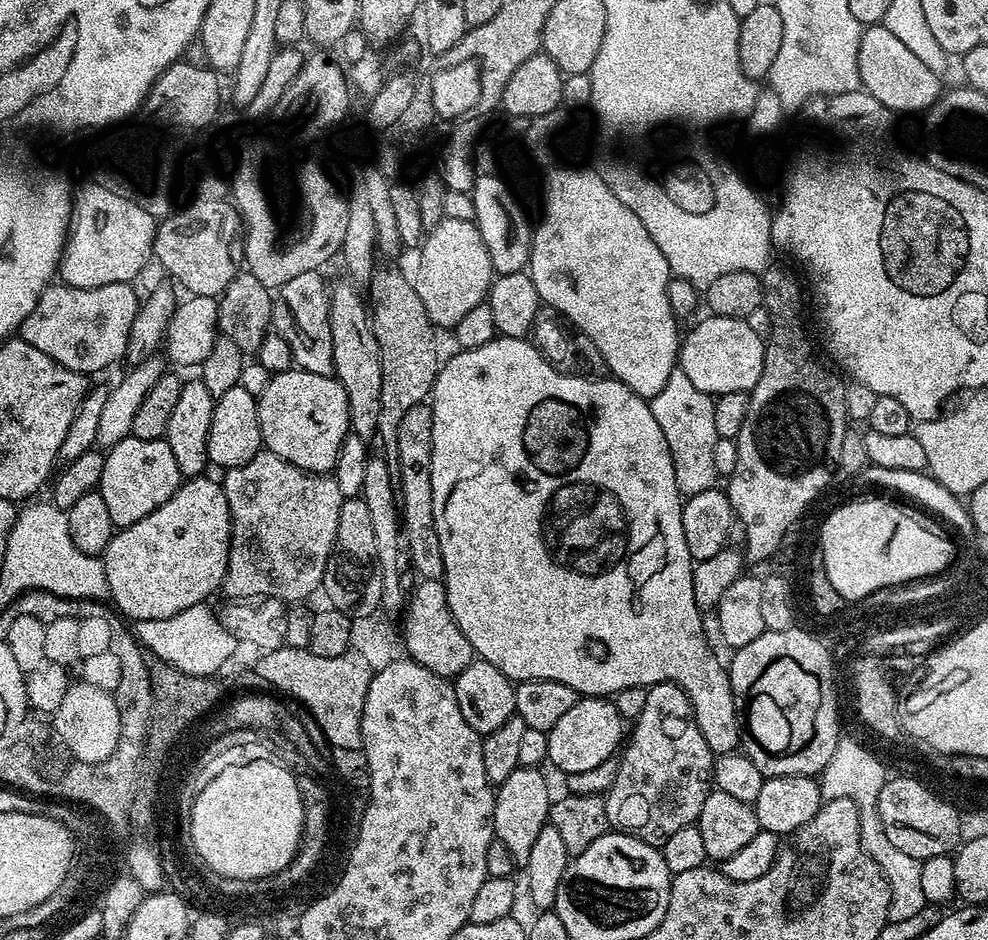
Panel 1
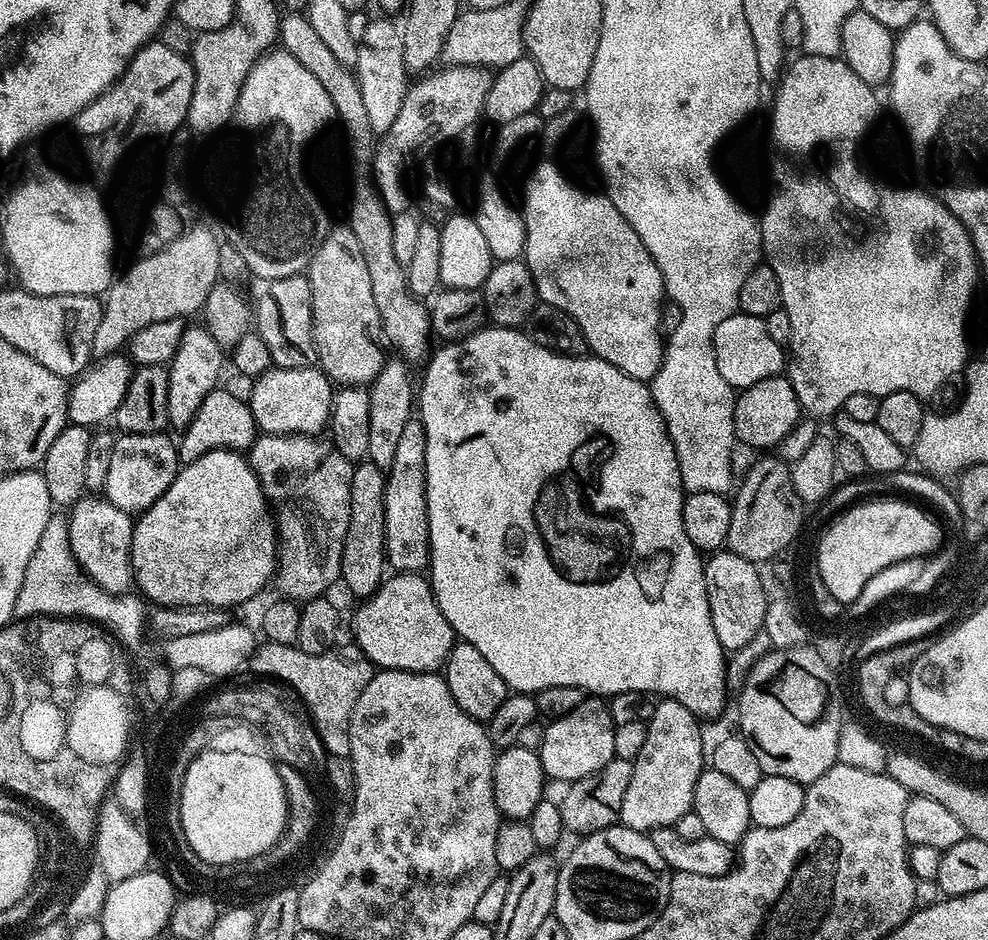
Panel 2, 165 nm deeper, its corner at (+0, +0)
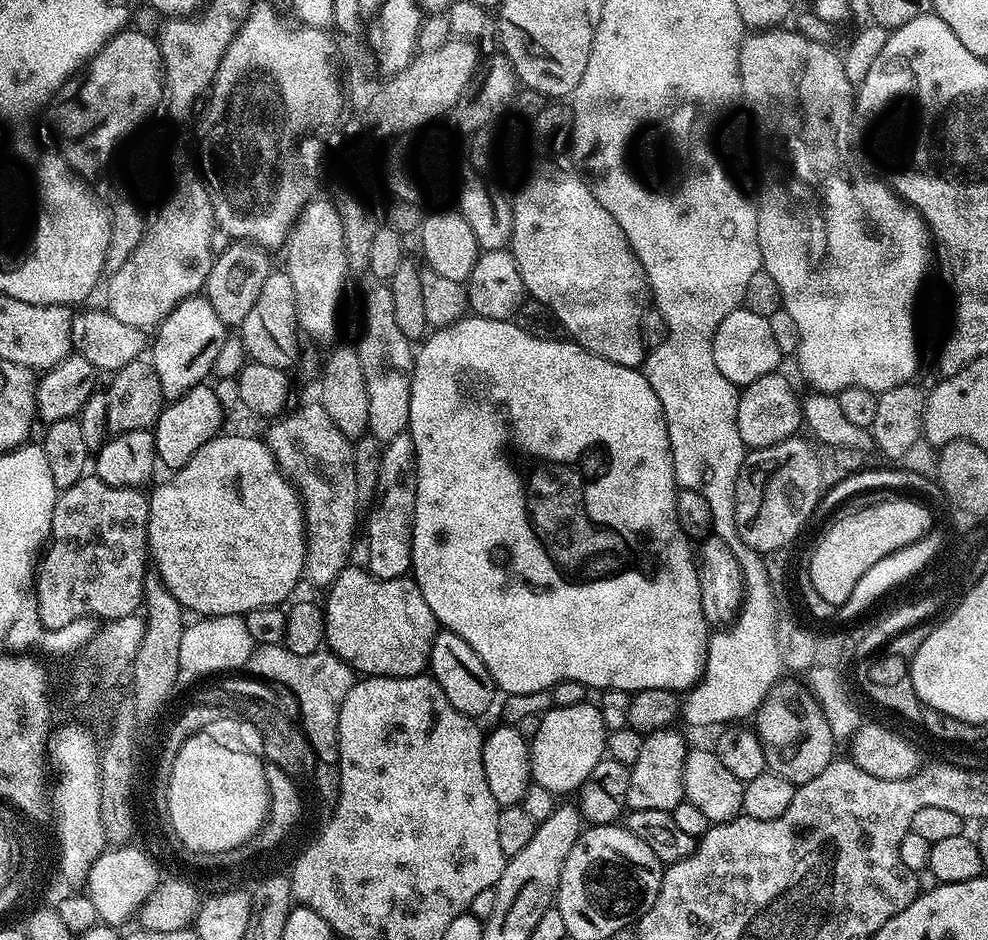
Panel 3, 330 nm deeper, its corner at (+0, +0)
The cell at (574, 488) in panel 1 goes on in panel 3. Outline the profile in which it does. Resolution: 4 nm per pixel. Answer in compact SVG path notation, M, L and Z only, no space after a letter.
M468 314L449 328L435 329L419 345L412 371L407 430L416 451L411 579L415 580L418 590L422 590L422 598L426 598L426 606L430 606L436 616L437 625L465 640L474 654L482 658L486 670L490 670L492 683L508 696L546 692L563 680L582 682L589 690L613 688L635 694L665 688L683 693L704 675L710 625L702 610L694 548L688 545L690 537L678 522L678 485L664 407L640 368L618 366L587 352L571 339L560 339L534 338L512 320L491 320Z

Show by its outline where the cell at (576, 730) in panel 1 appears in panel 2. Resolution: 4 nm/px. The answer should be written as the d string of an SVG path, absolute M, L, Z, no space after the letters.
M585 698L570 714L547 721L544 737L539 746L544 775L549 781L571 782L602 770L606 762L614 759L614 732L616 725L610 718L607 703L600 698Z

